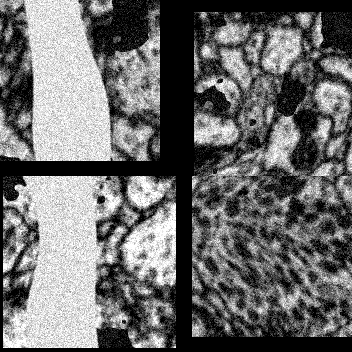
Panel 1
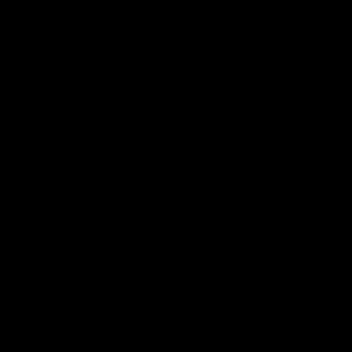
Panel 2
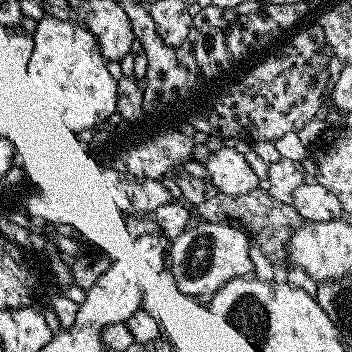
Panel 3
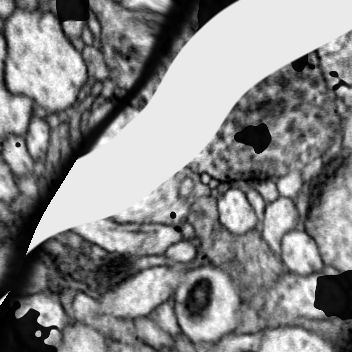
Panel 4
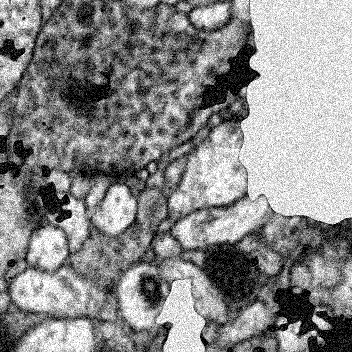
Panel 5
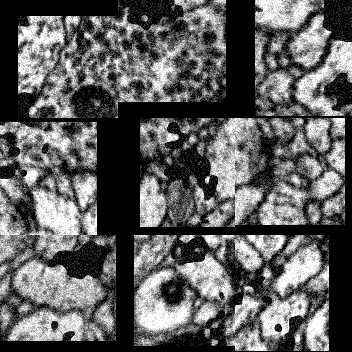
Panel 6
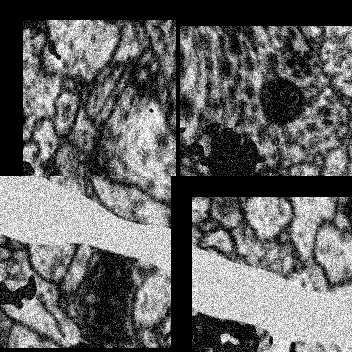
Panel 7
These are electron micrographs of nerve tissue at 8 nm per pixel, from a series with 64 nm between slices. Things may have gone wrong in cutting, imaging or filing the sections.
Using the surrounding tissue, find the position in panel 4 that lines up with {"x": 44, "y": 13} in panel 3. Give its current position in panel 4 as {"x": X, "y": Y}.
{"x": 14, "y": 10}

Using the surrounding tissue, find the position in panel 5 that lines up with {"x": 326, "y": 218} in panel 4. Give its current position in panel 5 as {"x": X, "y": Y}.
{"x": 18, "y": 211}

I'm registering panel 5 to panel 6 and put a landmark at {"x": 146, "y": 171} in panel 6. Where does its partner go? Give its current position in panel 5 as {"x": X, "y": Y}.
{"x": 116, "y": 182}

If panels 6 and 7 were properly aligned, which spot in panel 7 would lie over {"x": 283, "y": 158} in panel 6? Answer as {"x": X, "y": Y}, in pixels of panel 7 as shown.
{"x": 88, "y": 150}

